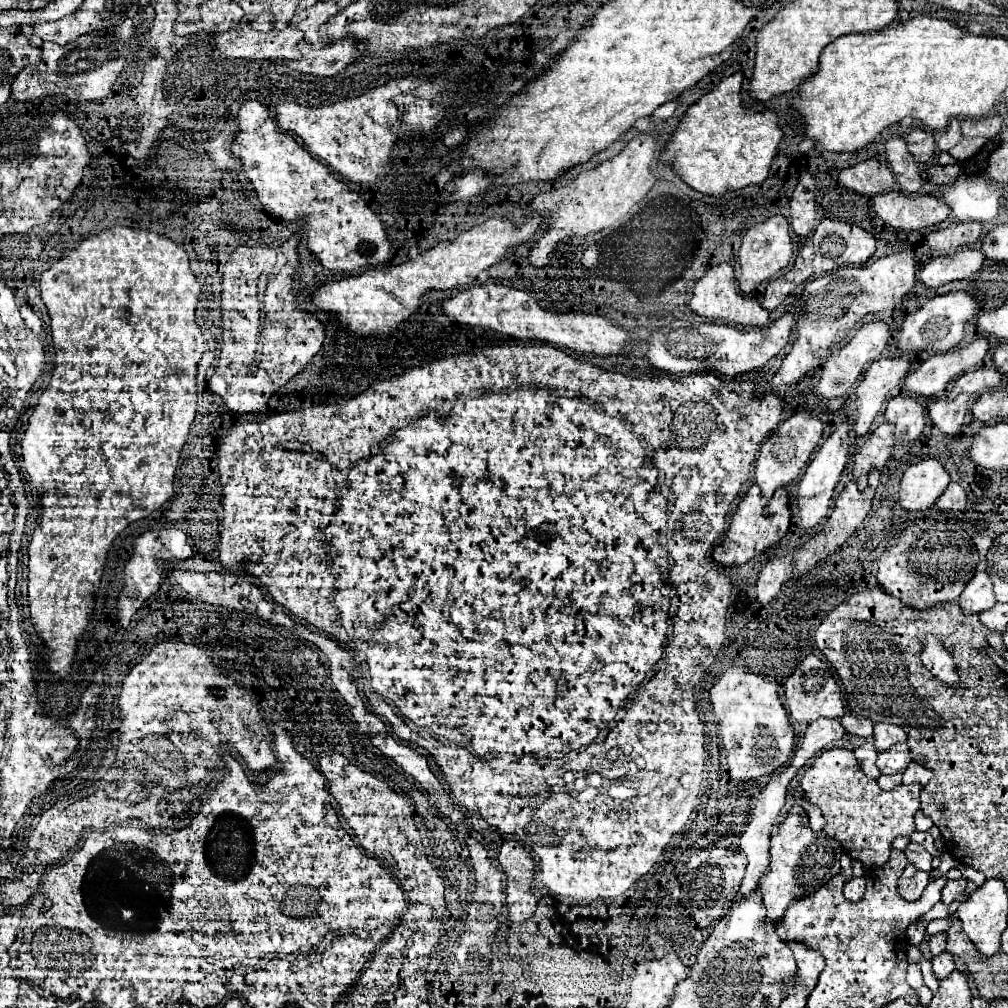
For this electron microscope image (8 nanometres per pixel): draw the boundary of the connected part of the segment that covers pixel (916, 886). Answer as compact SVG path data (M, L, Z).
M909 863L899 877L897 889L905 901L917 901L927 885L929 885L929 873L917 871L917 867Z

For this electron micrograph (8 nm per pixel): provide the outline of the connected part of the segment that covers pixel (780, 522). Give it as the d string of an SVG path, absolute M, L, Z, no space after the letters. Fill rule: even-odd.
M757 483L751 485L747 495L741 499L737 511L731 517L731 525L727 529L727 535L723 543L719 543L713 551L713 559L723 565L743 565L755 555L763 553L767 547L781 541L789 529L791 523L791 509L789 509L789 493L787 489L777 489L773 497L763 497Z

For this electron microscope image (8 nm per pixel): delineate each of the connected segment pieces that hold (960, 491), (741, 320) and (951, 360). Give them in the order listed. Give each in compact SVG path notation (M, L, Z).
M949 483L949 489L945 489L935 503L941 511L963 511L967 505L965 489L959 483Z
M721 263L721 265L707 269L707 273L697 281L695 291L693 291L693 299L691 299L691 311L697 313L699 317L705 317L705 319L723 319L723 321L729 321L735 325L763 327L769 321L767 309L763 309L757 301L743 299L743 295L736 285L734 269L727 263Z
M979 337L977 341L965 347L931 355L913 373L905 377L903 389L909 391L911 395L925 395L925 397L945 391L953 379L979 367L983 359L989 355L989 349L991 349L989 339Z

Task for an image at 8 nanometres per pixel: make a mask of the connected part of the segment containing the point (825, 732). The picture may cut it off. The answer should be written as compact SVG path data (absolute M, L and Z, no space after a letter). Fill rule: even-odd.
M817 719L807 725L801 745L797 747L799 759L805 759L805 763L817 755L817 751L825 749L829 743L841 739L845 735L845 729L841 727L839 719Z

